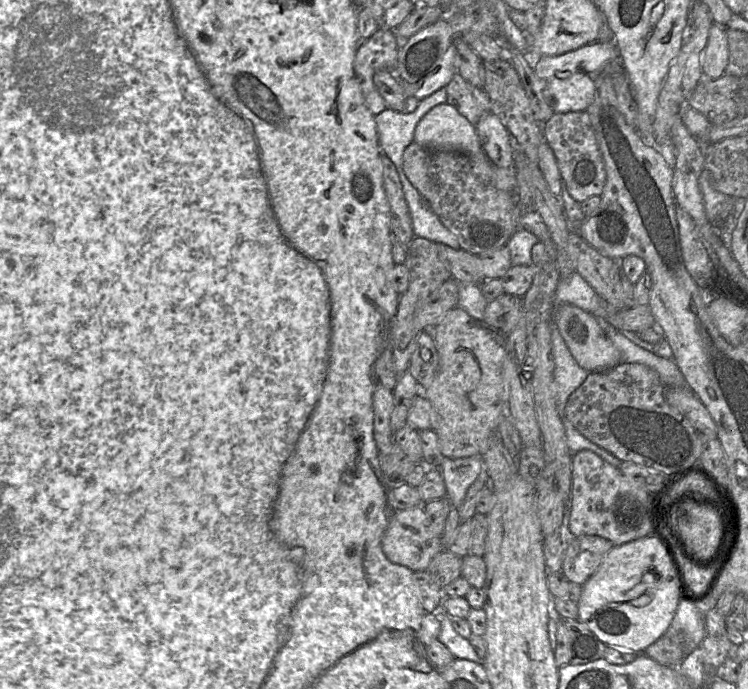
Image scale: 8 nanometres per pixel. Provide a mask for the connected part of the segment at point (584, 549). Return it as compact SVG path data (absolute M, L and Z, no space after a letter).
M596 535L571 537L564 553L562 572L569 582L583 585L613 546L611 541Z

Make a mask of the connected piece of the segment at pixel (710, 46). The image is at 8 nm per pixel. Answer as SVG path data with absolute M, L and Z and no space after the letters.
M713 24L703 52L703 76L709 78L722 76L726 71L728 57L729 48L726 27L721 24Z

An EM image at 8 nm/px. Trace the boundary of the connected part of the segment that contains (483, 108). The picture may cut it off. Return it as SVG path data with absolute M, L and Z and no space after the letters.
M458 72L446 86L446 93L446 103L455 107L474 126L483 114L491 111L499 113L487 92L483 88L470 84Z

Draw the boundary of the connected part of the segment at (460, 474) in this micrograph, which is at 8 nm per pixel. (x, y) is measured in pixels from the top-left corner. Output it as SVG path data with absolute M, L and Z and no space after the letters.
M481 456L451 459L443 457L439 469L446 486L446 499L457 508L463 503L468 489L484 470Z

